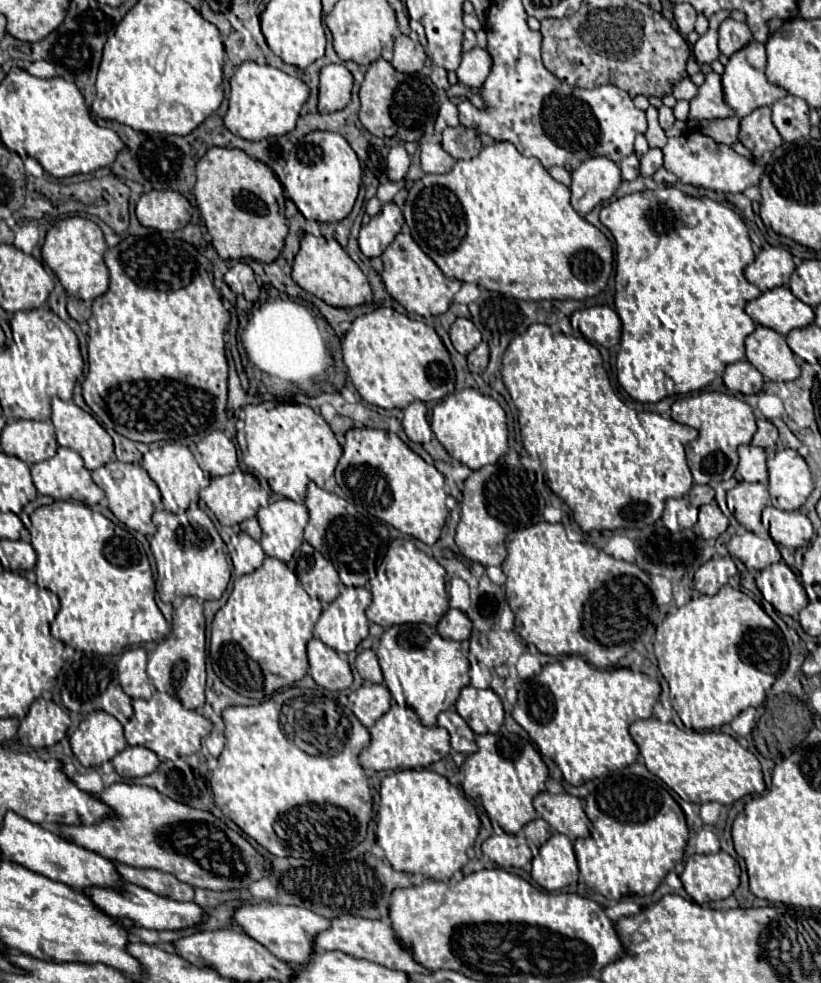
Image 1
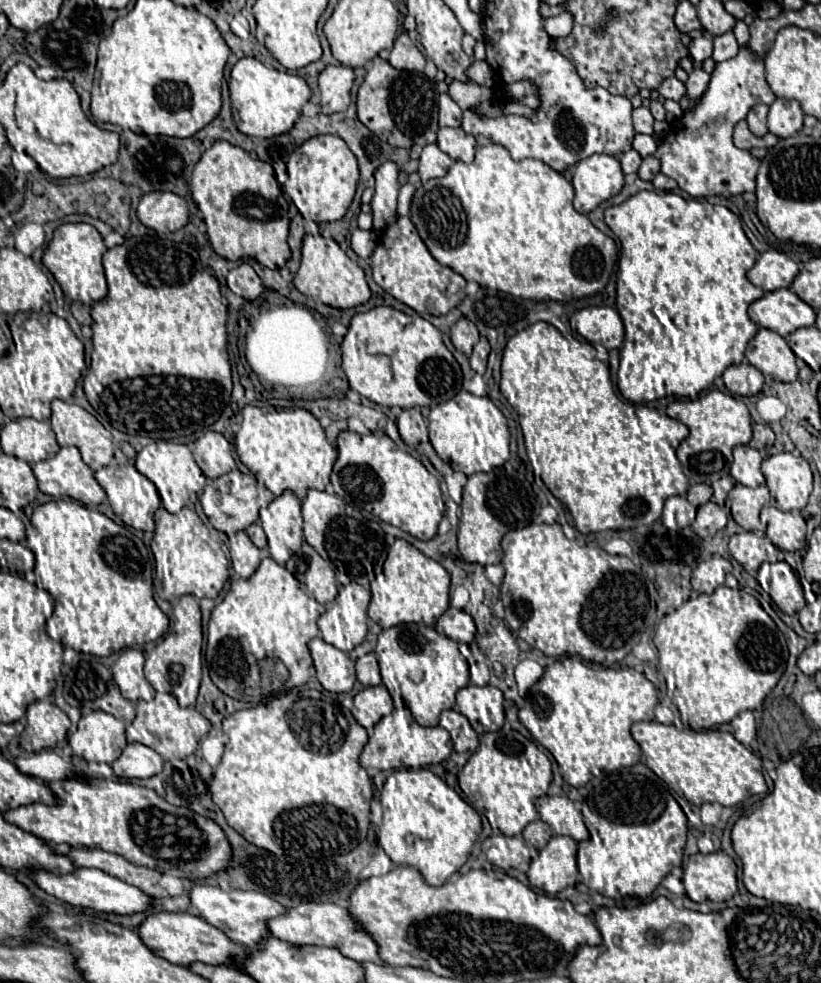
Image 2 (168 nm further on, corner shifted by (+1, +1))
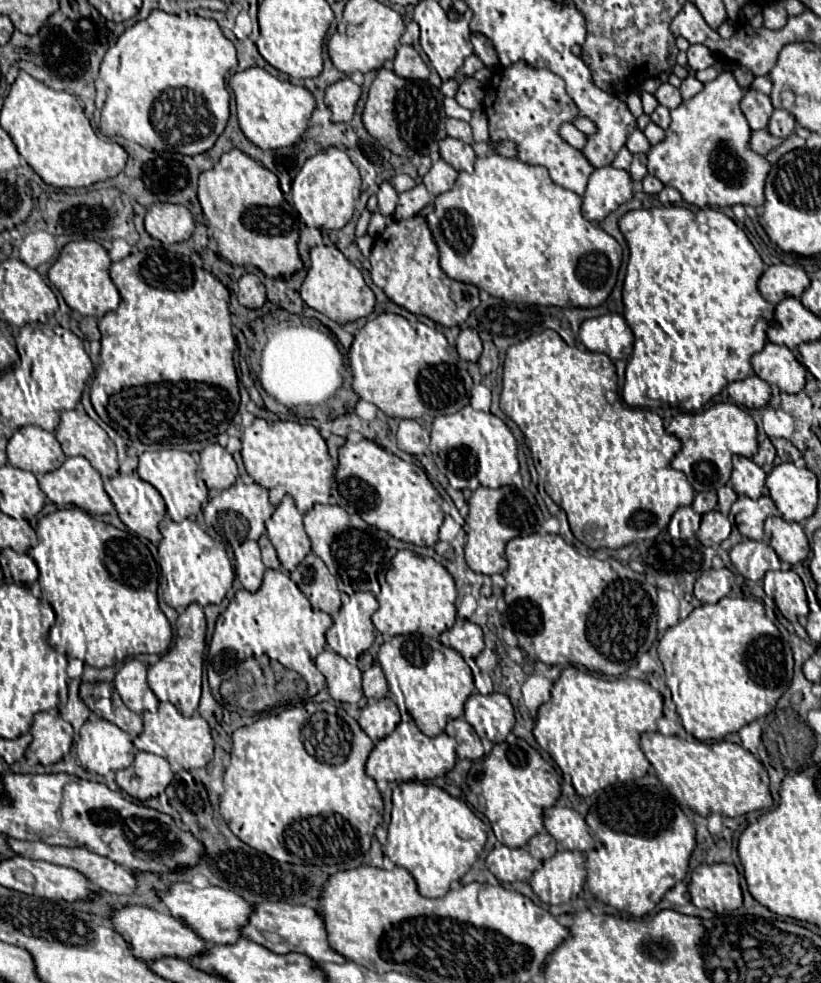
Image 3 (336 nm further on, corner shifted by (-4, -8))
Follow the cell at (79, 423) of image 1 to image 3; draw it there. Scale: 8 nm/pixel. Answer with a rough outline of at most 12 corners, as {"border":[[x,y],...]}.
{"border":[[83,408],[61,412],[55,436],[65,456],[85,456],[117,476],[115,444]]}

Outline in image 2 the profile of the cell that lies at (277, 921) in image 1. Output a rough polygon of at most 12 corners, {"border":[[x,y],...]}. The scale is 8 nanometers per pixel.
{"border":[[194,885],[190,907],[236,945],[286,911],[264,893]]}

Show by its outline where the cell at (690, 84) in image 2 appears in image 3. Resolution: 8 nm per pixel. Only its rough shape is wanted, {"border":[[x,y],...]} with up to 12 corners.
{"border":[[687,76],[681,84],[681,96],[693,98],[703,90],[703,82]]}

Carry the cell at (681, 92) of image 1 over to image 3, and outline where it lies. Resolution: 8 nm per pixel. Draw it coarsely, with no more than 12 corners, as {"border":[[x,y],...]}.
{"border":[[669,82],[657,88],[659,104],[675,110],[683,100],[679,88]]}

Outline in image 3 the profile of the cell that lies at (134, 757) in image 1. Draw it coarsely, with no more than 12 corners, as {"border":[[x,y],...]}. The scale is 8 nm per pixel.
{"border":[[137,752],[117,770],[119,788],[139,800],[161,794],[173,780],[169,762]]}

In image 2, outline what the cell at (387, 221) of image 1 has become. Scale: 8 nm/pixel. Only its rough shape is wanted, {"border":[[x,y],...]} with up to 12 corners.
{"border":[[384,163],[374,173],[374,231],[396,219],[398,167]]}

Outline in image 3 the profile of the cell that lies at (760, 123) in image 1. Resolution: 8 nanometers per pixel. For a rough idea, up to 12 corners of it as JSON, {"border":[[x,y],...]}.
{"border":[[747,90],[741,110],[751,130],[767,130],[773,104]]}

